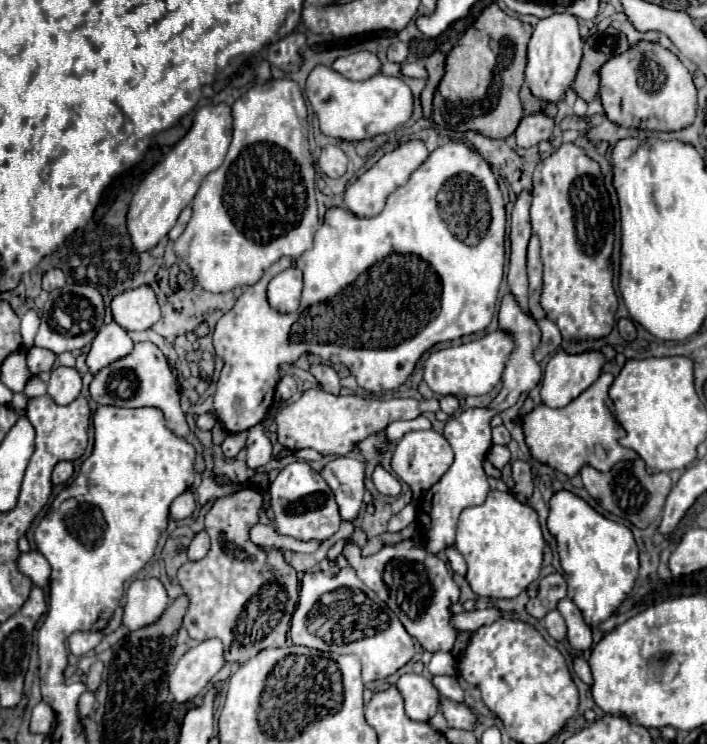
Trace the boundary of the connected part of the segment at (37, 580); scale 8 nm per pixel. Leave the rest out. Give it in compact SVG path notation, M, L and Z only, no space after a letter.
M32 550L32 552L20 554L18 568L20 568L22 574L30 576L30 580L32 580L36 586L46 588L48 576L50 576L50 568L48 568L48 560L44 560L44 556L40 556L40 552Z

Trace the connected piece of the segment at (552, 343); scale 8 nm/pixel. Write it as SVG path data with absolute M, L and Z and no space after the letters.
M544 318L544 320L540 320L538 324L540 324L540 330L542 330L542 344L540 344L540 348L536 350L536 360L540 362L546 354L558 350L560 342L562 342L562 336L560 336L560 330L556 328L556 324L552 324L552 320Z

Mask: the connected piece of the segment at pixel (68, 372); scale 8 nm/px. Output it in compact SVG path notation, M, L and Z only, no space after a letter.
M56 366L52 368L52 378L48 382L48 394L56 404L70 404L82 390L82 378L76 368Z

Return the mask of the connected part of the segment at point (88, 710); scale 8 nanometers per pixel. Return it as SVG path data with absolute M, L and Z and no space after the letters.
M84 692L80 696L78 712L80 712L80 718L86 718L86 716L90 716L94 712L94 694L92 692Z

